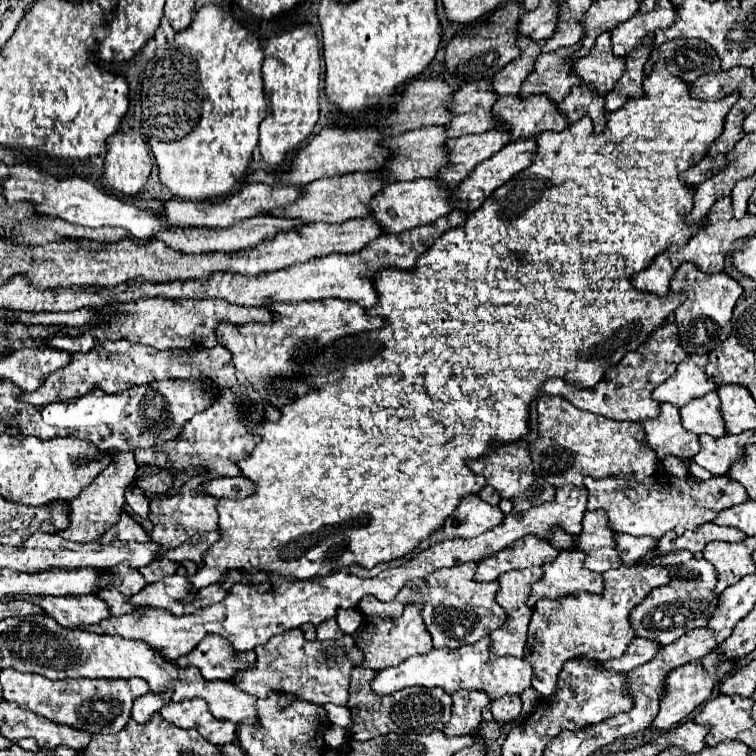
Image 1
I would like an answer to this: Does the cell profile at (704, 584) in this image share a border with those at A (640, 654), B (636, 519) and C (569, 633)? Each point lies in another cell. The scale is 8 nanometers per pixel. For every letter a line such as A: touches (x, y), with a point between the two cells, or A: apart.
A: touches (650, 639)
B: apart
C: touches (645, 598)

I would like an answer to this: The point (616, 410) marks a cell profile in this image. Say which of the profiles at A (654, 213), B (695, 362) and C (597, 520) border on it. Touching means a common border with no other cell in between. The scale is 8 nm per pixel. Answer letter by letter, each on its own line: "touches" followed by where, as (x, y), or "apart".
A: touches (624, 355)
B: touches (665, 380)
C: apart

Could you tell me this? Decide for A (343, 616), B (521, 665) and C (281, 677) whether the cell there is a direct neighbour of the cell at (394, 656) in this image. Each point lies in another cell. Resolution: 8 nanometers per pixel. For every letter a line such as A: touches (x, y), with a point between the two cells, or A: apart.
A: touches (358, 627)
B: touches (405, 659)
C: touches (359, 647)

